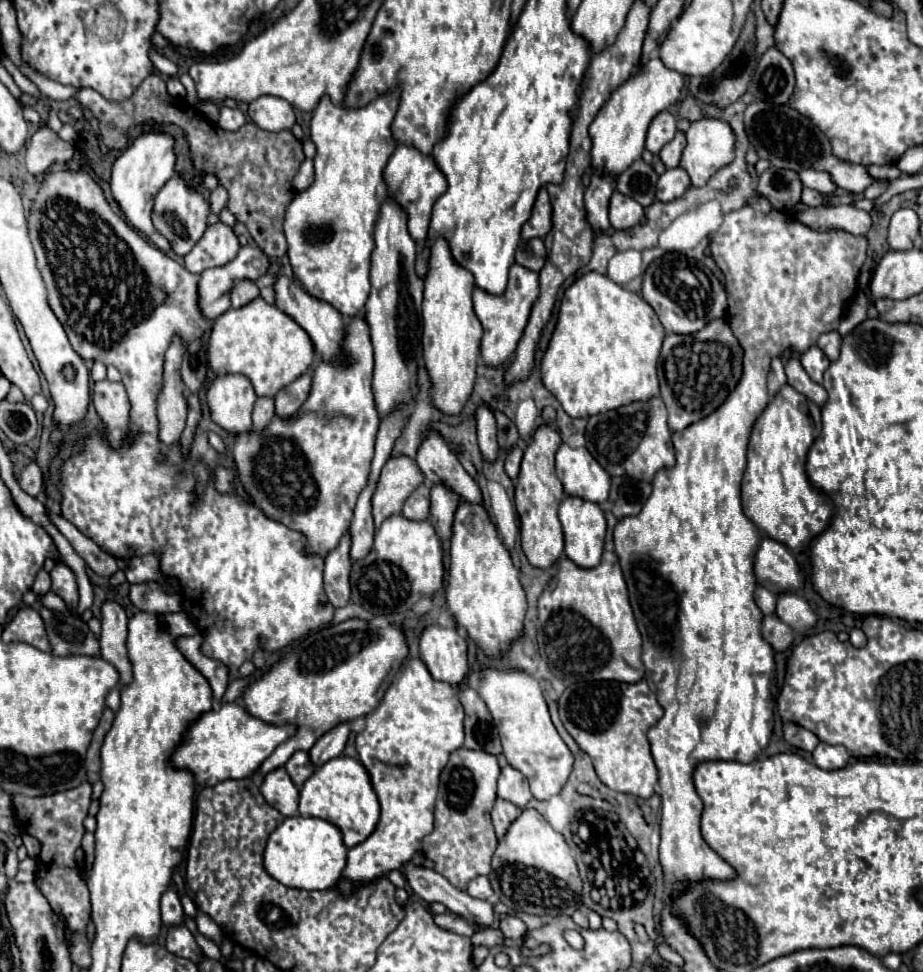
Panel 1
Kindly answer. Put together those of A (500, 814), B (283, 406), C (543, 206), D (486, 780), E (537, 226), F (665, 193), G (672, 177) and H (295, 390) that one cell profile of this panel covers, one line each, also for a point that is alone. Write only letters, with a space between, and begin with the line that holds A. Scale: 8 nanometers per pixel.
A
B H
C E
D
F G

